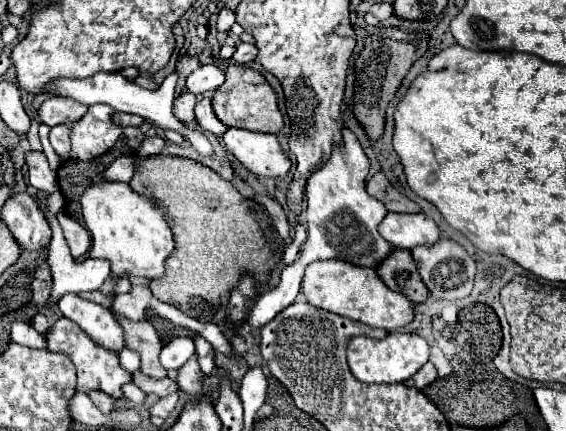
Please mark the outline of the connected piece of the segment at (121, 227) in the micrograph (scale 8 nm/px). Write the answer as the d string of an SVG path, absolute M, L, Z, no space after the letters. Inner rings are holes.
M95 182L81 196L81 214L91 234L91 258L105 258L111 264L111 278L147 276L161 278L165 260L175 250L173 232L151 198L137 194L125 182Z

